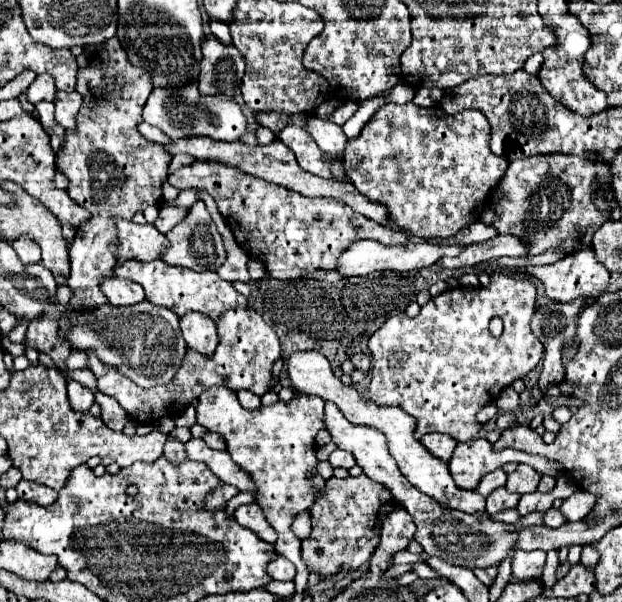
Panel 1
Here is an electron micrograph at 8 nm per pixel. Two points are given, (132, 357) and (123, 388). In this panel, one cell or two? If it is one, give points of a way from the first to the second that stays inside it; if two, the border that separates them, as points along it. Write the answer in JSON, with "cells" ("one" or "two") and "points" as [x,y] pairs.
{"cells":"two","points":[[93,352],[99,361],[102,361],[105,365],[117,368],[117,371],[120,371],[126,378],[139,385],[139,387],[151,388],[166,384]]}

